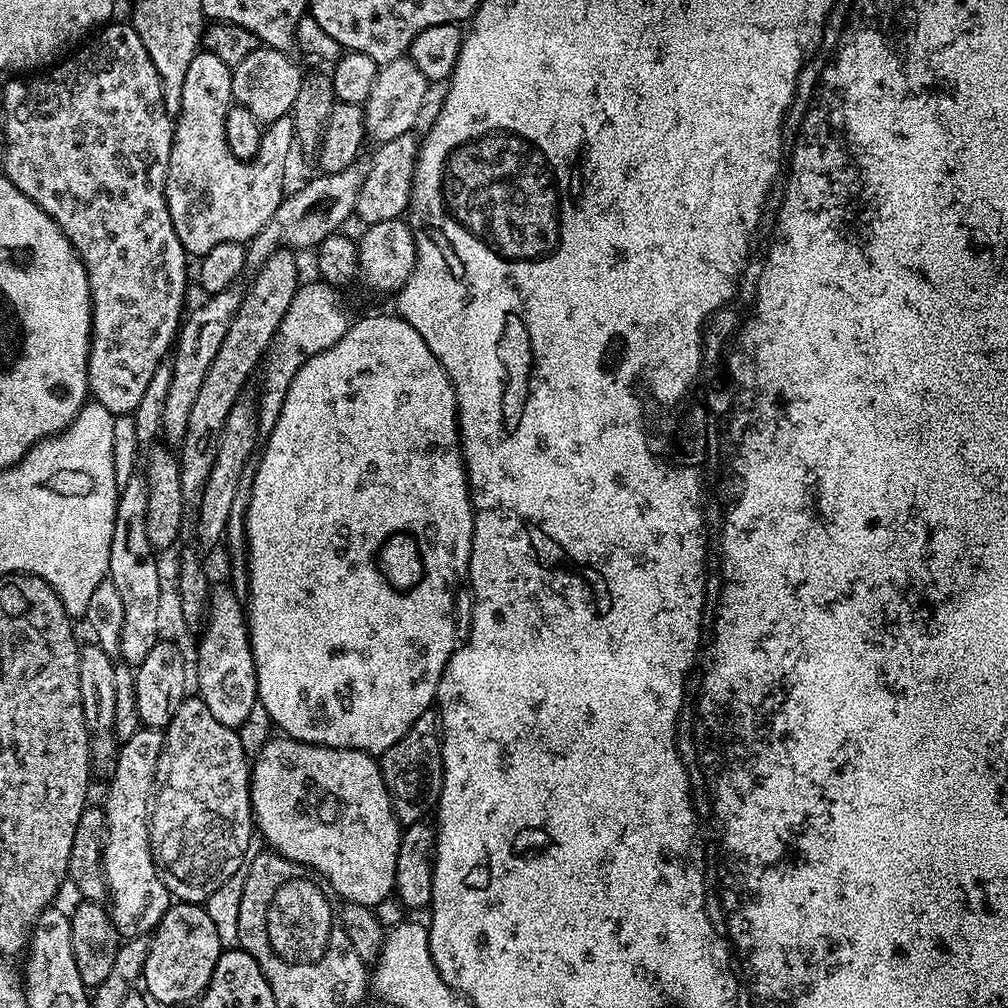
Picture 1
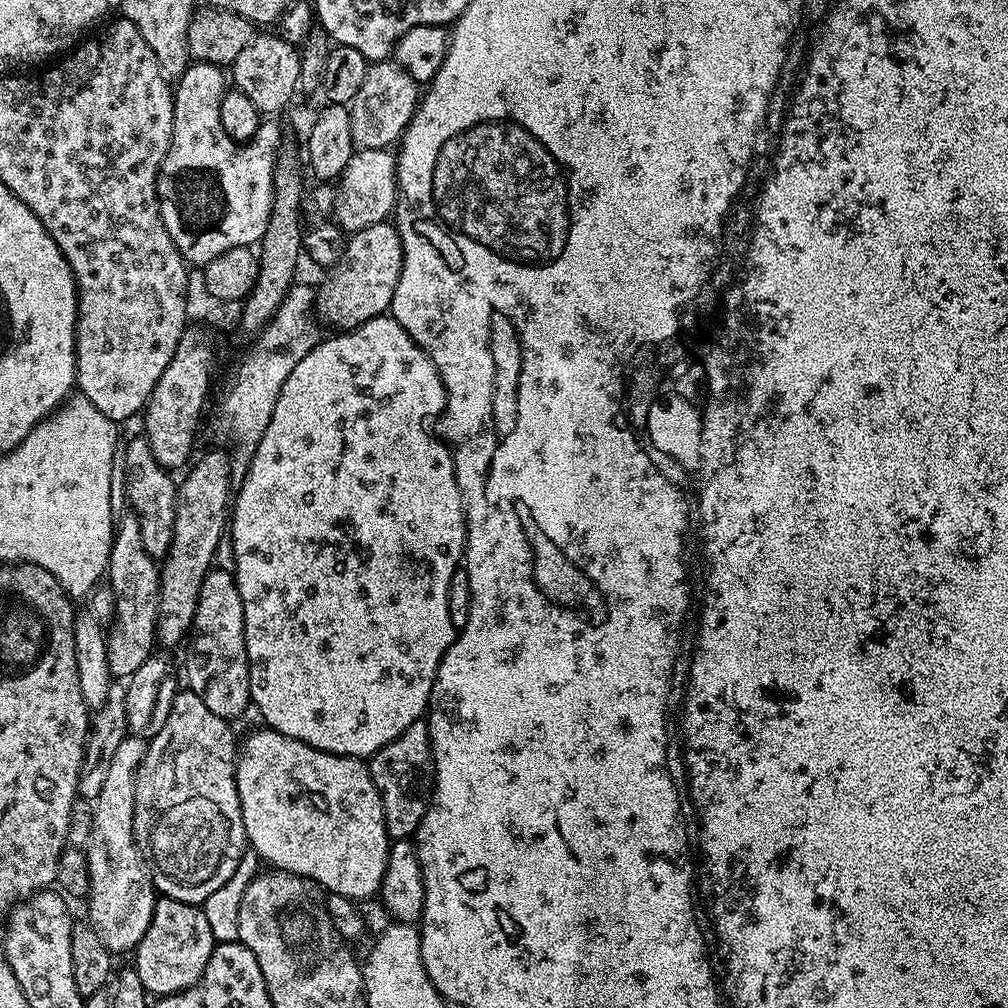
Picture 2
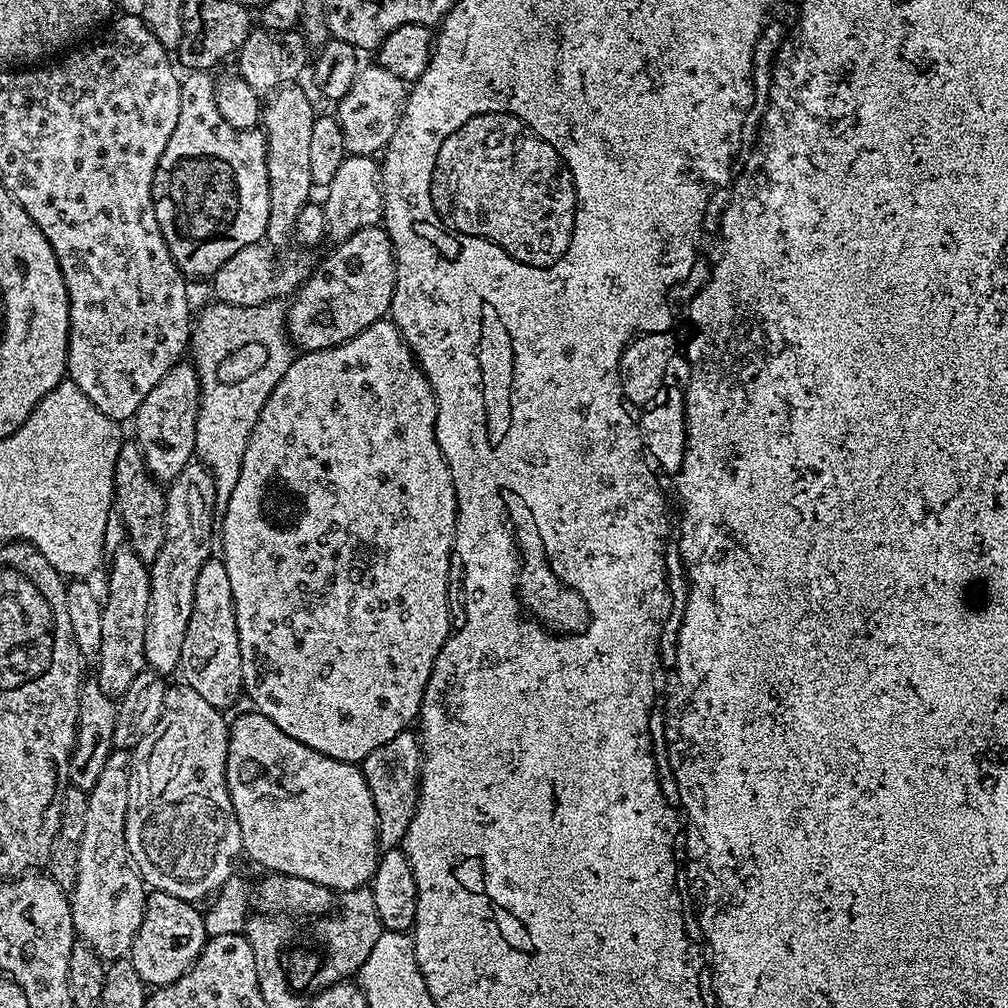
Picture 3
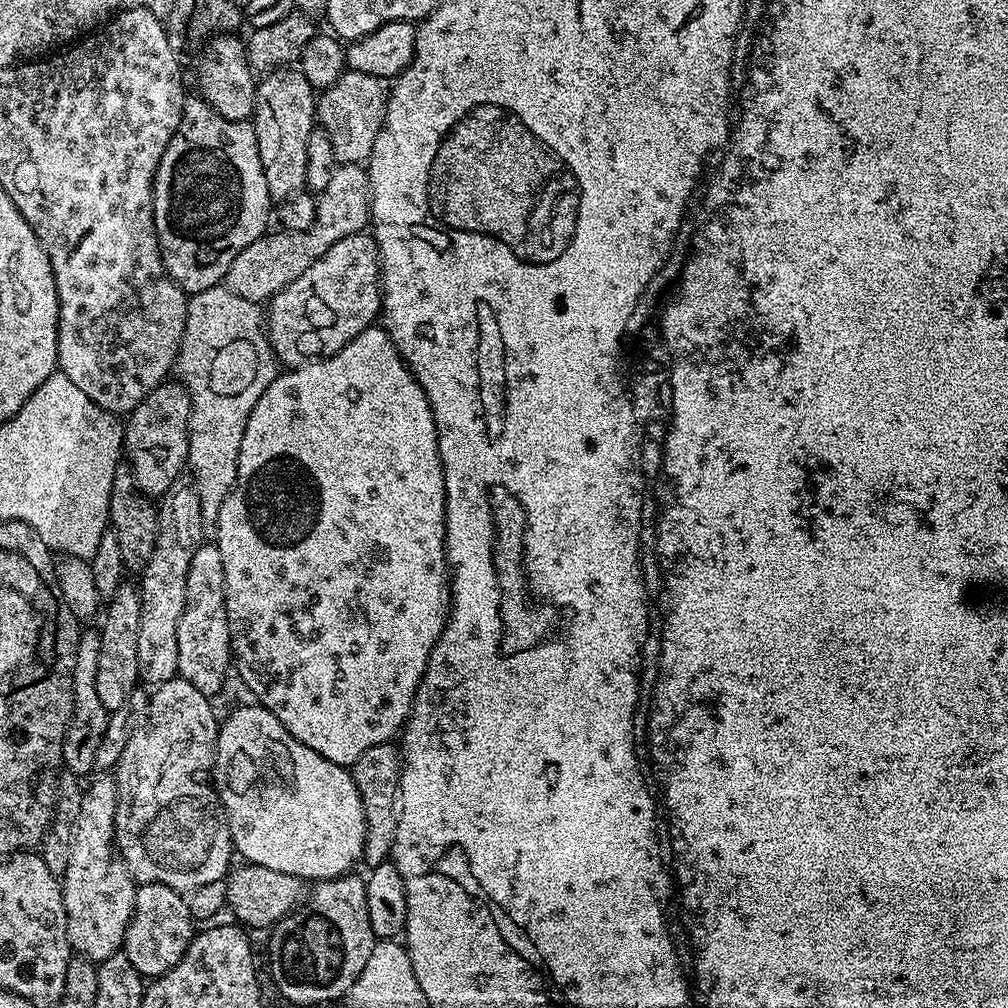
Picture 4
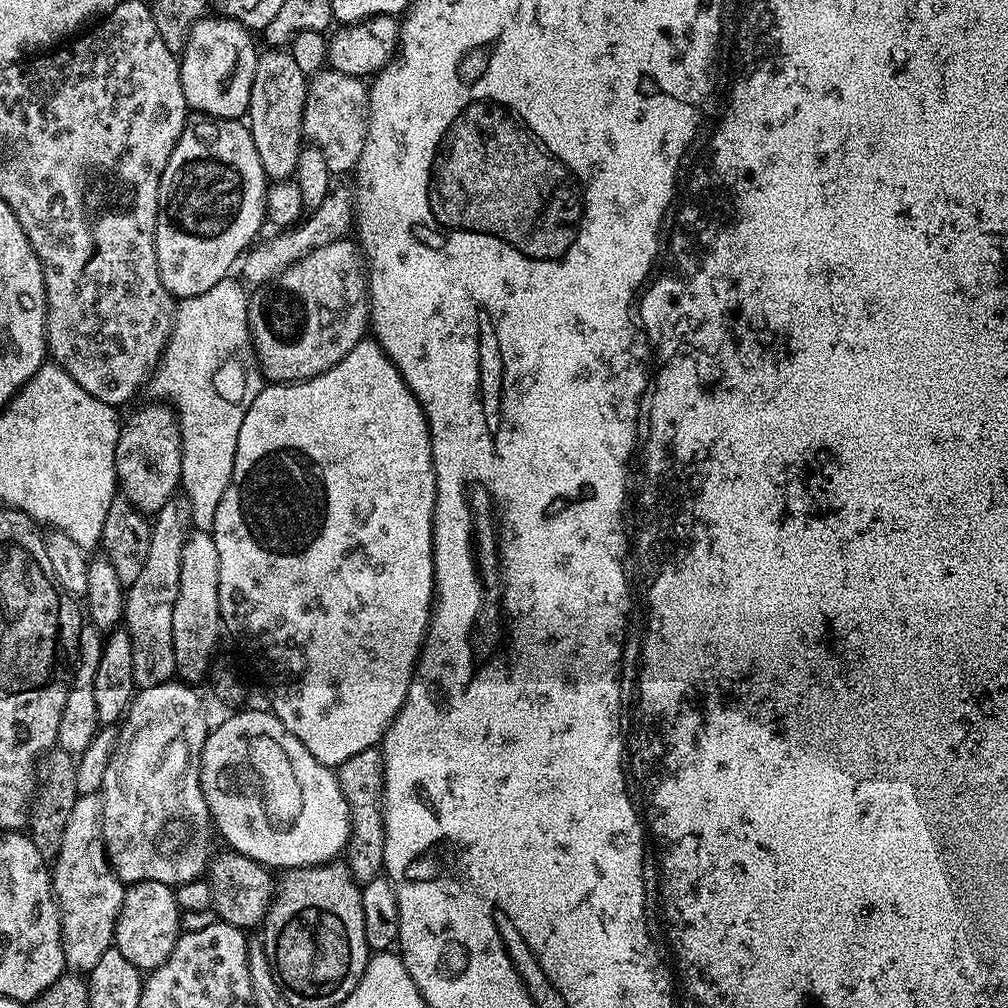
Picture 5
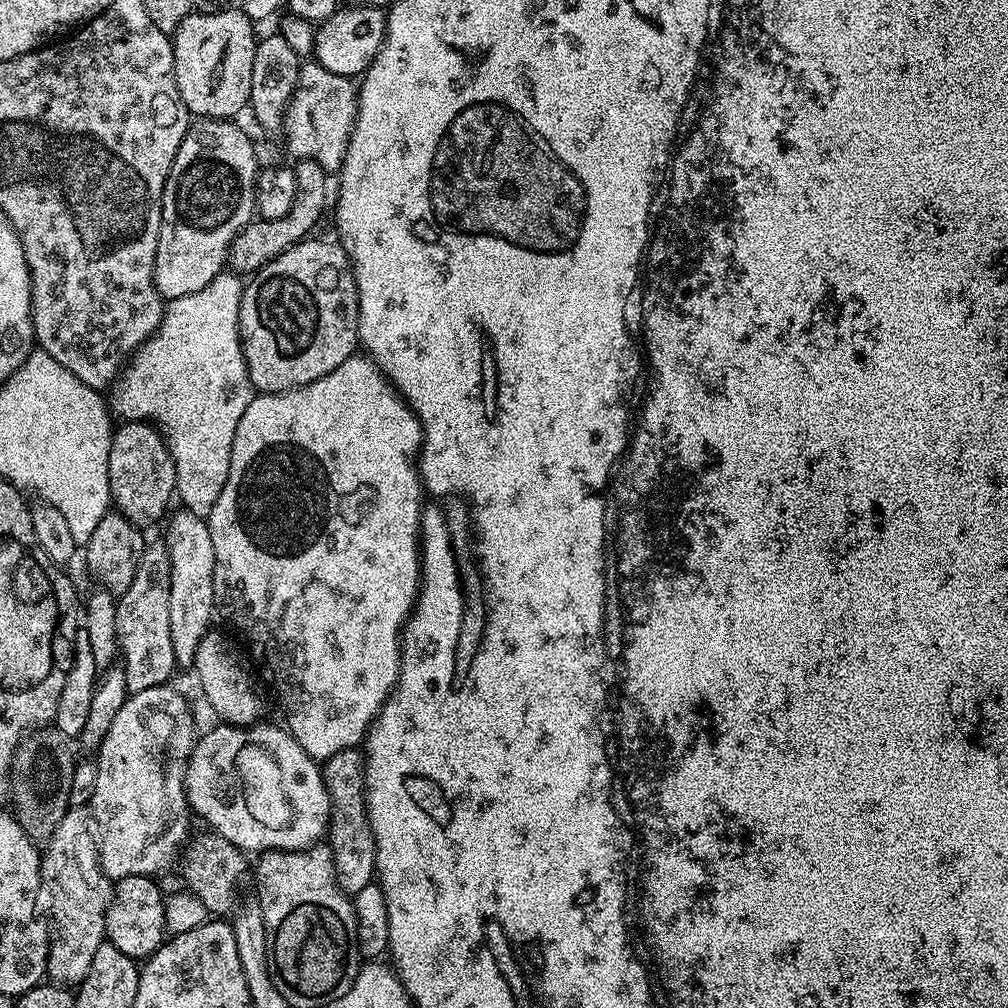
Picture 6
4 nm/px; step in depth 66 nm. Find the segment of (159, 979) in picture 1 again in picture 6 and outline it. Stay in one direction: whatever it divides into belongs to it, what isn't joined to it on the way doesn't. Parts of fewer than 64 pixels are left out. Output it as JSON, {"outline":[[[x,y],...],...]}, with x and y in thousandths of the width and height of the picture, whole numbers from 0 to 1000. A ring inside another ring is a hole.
{"outline":[[[126,869],[114,874],[111,897],[105,906],[103,928],[106,936],[117,938],[121,946],[139,954],[158,942],[165,932],[163,915],[164,886],[159,886],[150,869]]]}

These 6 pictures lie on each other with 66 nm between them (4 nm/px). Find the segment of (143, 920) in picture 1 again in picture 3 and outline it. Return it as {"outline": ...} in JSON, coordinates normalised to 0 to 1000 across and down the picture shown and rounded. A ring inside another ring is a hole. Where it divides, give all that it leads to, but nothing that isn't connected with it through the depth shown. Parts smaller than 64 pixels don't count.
{"outline":[[[113,744],[107,749],[105,760],[101,760],[101,768],[97,768],[97,776],[93,776],[93,784],[86,786],[87,795],[85,796],[85,820],[81,822],[81,831],[77,839],[77,871],[75,878],[72,879],[69,886],[71,895],[71,924],[84,938],[87,938],[100,949],[103,954],[112,952],[122,952],[130,945],[131,936],[137,927],[137,919],[141,919],[141,907],[143,906],[143,895],[145,892],[145,878],[139,866],[135,864],[135,859],[129,851],[129,843],[125,839],[125,800],[129,792],[129,764],[127,759],[129,750],[126,745]]]}

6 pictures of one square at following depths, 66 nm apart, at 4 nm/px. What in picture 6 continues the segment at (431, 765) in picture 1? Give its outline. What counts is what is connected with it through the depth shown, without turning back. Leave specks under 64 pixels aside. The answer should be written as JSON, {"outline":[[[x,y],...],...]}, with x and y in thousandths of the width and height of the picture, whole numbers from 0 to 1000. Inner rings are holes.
{"outline":[[[356,741],[344,742],[320,755],[321,778],[329,797],[329,812],[323,826],[333,856],[333,873],[346,887],[370,876],[373,864],[373,832],[365,811],[365,796],[361,780],[362,747]]]}

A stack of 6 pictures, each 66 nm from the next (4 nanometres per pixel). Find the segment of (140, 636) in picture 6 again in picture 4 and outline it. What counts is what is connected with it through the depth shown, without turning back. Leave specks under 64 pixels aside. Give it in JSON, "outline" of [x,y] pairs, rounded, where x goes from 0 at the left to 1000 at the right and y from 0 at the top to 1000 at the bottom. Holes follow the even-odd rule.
{"outline":[[[181,470],[169,478],[169,486],[165,486],[157,496],[155,517],[155,541],[153,550],[145,558],[138,568],[137,582],[141,609],[137,617],[137,665],[142,678],[158,681],[177,671],[177,613],[181,613],[181,605],[185,601],[185,569],[188,567],[188,554],[192,554],[195,544],[203,539],[204,533],[200,526],[200,502],[196,494],[194,480],[189,471]]]}

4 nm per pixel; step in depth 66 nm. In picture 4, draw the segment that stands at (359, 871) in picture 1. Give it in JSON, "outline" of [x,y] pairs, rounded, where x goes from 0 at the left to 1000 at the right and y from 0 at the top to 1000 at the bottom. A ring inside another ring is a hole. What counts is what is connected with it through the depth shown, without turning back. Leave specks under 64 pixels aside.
{"outline":[[[242,698],[217,715],[208,774],[226,813],[231,842],[237,848],[239,845],[245,856],[264,859],[303,875],[344,869],[353,856],[358,856],[363,812],[348,765],[296,736],[296,732],[292,732],[292,728],[288,728],[288,724],[284,724],[284,720],[258,698]]]}

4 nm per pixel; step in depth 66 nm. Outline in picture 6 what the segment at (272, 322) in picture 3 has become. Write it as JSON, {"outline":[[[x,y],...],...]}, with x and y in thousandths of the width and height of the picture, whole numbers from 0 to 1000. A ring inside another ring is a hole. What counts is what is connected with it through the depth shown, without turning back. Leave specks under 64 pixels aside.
{"outline":[[[229,268],[218,270],[200,288],[192,288],[192,292],[185,292],[176,298],[166,299],[163,307],[163,315],[158,325],[148,337],[144,337],[134,349],[131,350],[126,361],[123,362],[113,384],[110,386],[109,405],[120,418],[141,417],[154,423],[159,432],[167,440],[171,457],[175,463],[175,487],[177,496],[180,496],[186,507],[205,513],[210,509],[212,498],[216,498],[216,490],[220,490],[220,482],[224,482],[224,474],[228,470],[228,446],[232,442],[232,427],[236,427],[236,419],[240,411],[244,411],[244,403],[250,398],[252,386],[246,374],[246,364],[242,358],[242,348],[238,342],[238,301],[242,291],[243,279]]]}

